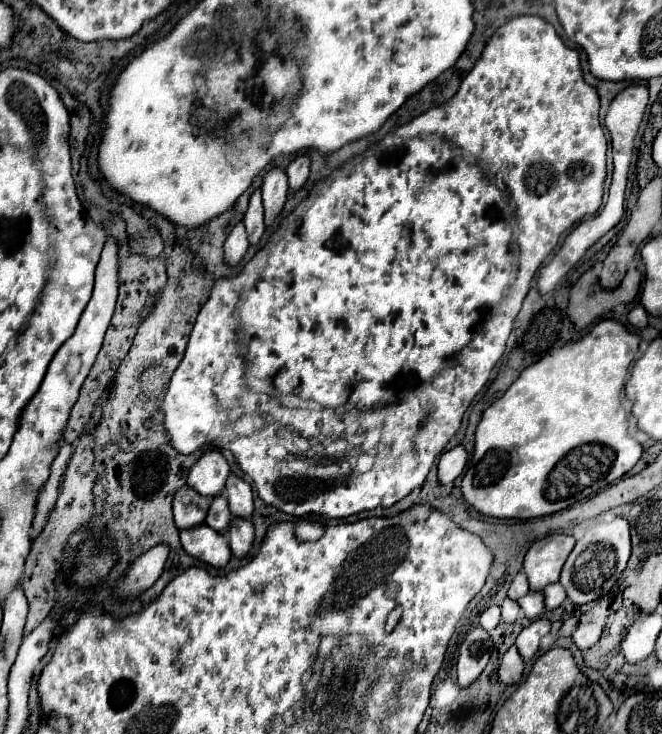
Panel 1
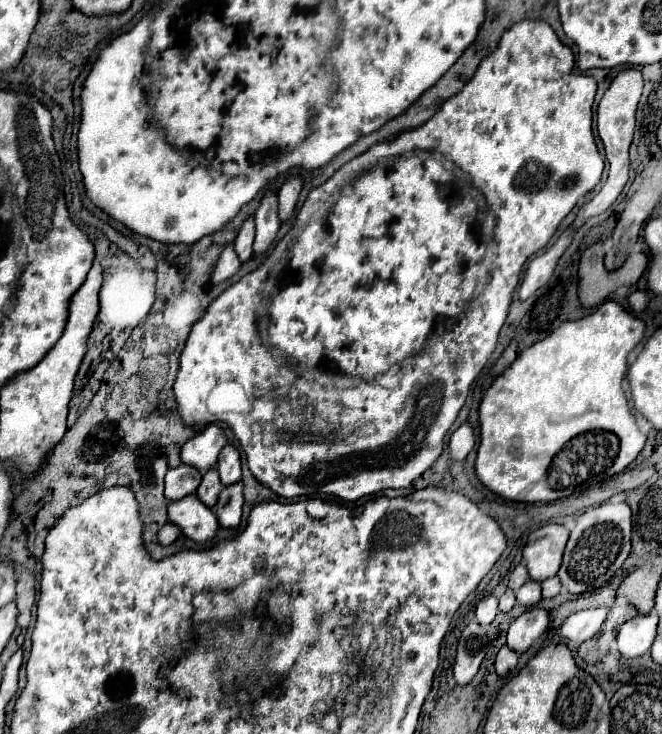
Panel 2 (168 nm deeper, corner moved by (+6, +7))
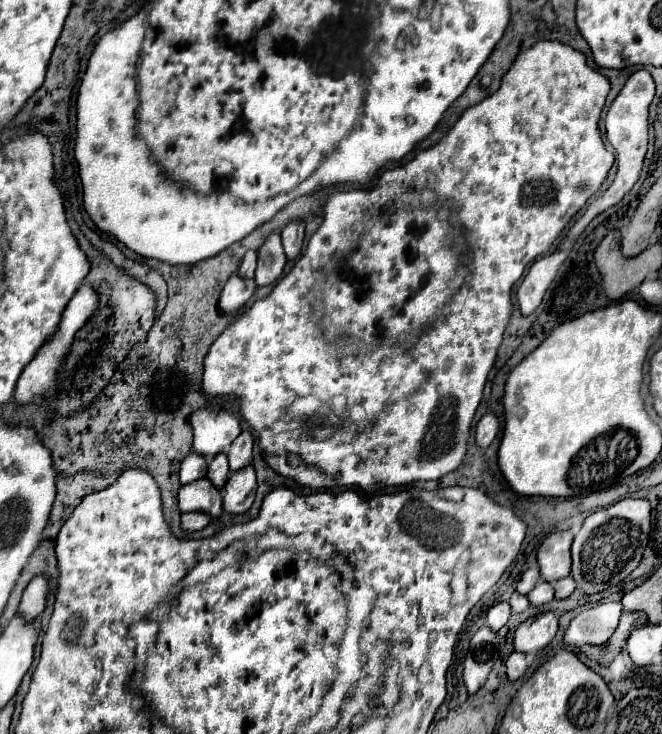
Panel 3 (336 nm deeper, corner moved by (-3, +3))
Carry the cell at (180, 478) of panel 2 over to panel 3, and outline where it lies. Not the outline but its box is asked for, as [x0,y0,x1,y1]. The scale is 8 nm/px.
[180,452,208,484]

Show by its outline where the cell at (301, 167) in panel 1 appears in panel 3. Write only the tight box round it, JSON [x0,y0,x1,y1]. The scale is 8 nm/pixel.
[282,220,304,260]

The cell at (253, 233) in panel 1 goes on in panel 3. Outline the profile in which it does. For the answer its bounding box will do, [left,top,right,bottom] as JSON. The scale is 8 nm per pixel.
[238,250,256,278]

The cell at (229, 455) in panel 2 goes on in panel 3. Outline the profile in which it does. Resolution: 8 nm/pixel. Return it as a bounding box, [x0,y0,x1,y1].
[228,432,254,470]

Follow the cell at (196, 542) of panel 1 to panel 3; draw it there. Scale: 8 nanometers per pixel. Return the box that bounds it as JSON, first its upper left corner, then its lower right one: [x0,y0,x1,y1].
[178,478,222,518]

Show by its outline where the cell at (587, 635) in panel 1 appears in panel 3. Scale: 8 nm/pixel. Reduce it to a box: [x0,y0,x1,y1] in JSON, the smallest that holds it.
[564,602,622,646]

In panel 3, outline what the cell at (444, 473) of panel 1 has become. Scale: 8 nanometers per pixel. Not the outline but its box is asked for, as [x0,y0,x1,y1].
[476,410,500,448]

